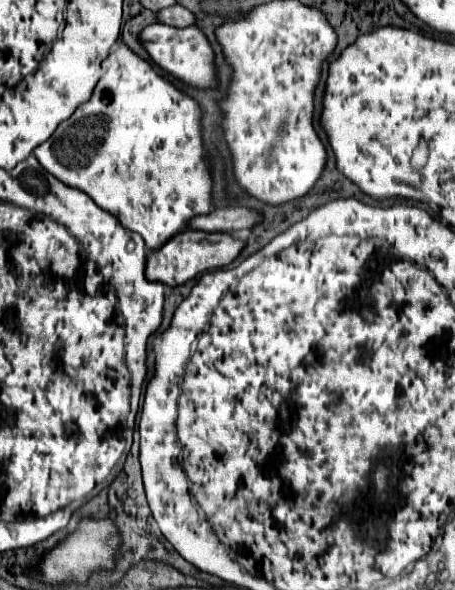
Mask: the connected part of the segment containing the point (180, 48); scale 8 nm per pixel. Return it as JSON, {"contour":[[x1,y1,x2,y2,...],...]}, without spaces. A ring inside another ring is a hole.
{"contour":[[155,23,155,25,149,25,147,29,141,31,141,41,143,41,147,53,151,55,151,59,161,69,183,79,185,83,191,83,191,85,197,85,197,87,217,89,219,83,217,83,215,53,213,53,209,39,205,37,205,33,199,27,191,25,191,27,185,27,185,29,177,29,177,27,171,27,171,25]]}

